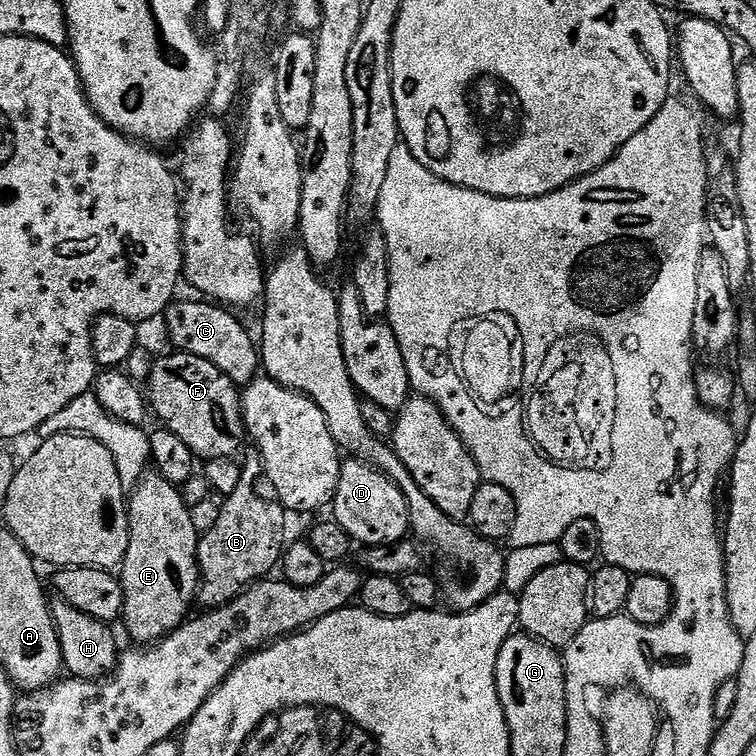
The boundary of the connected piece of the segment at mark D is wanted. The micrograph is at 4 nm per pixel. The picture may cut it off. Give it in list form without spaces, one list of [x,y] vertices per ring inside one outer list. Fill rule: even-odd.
[[[348,458],[341,463],[336,497],[330,505],[335,523],[360,546],[390,546],[409,535],[408,507],[402,490],[378,468],[359,459]]]

